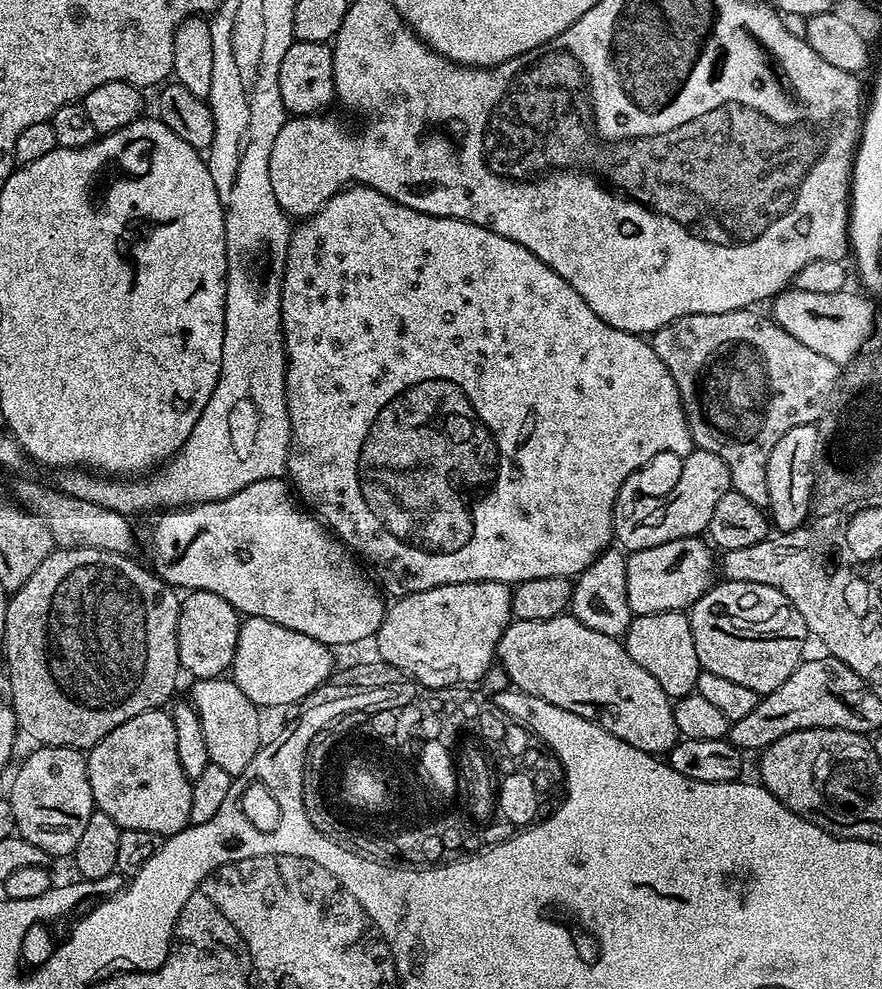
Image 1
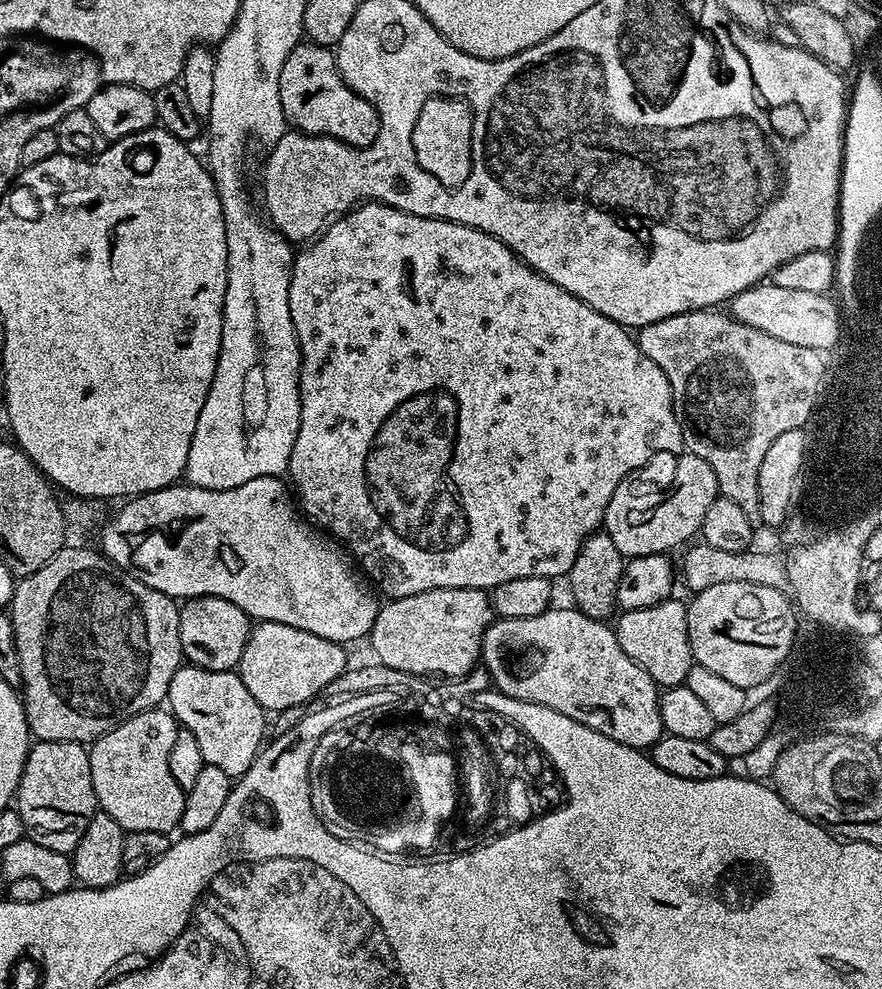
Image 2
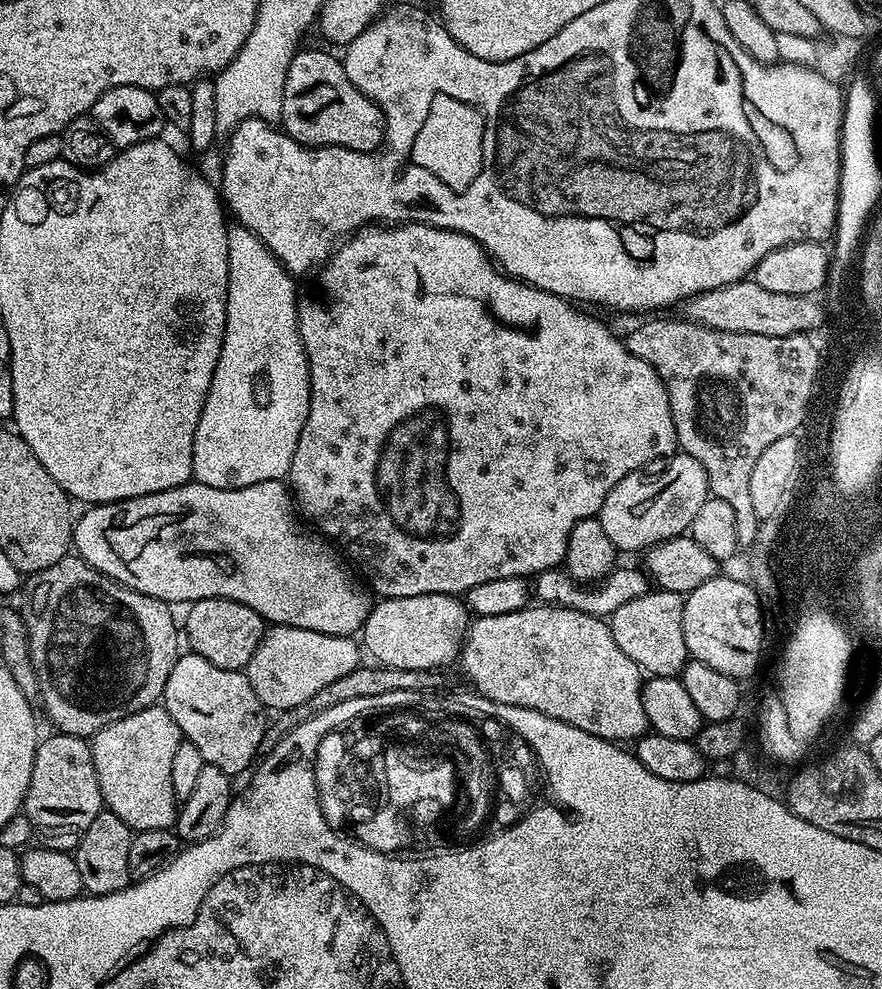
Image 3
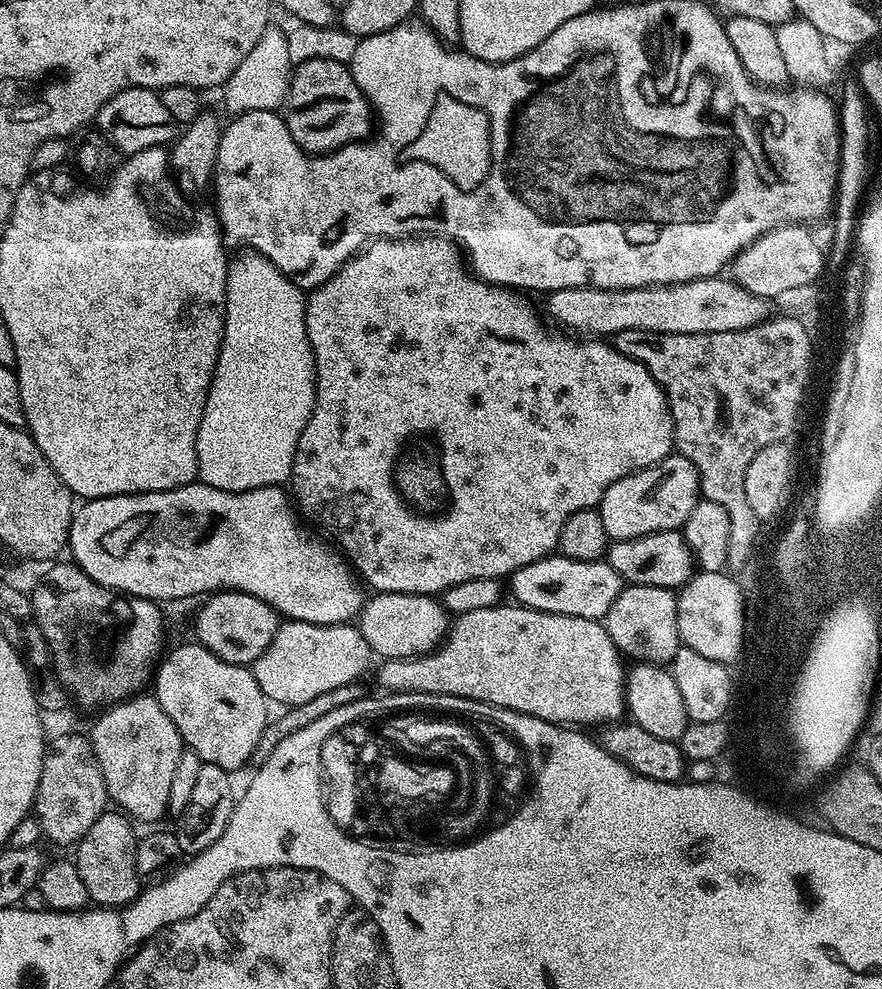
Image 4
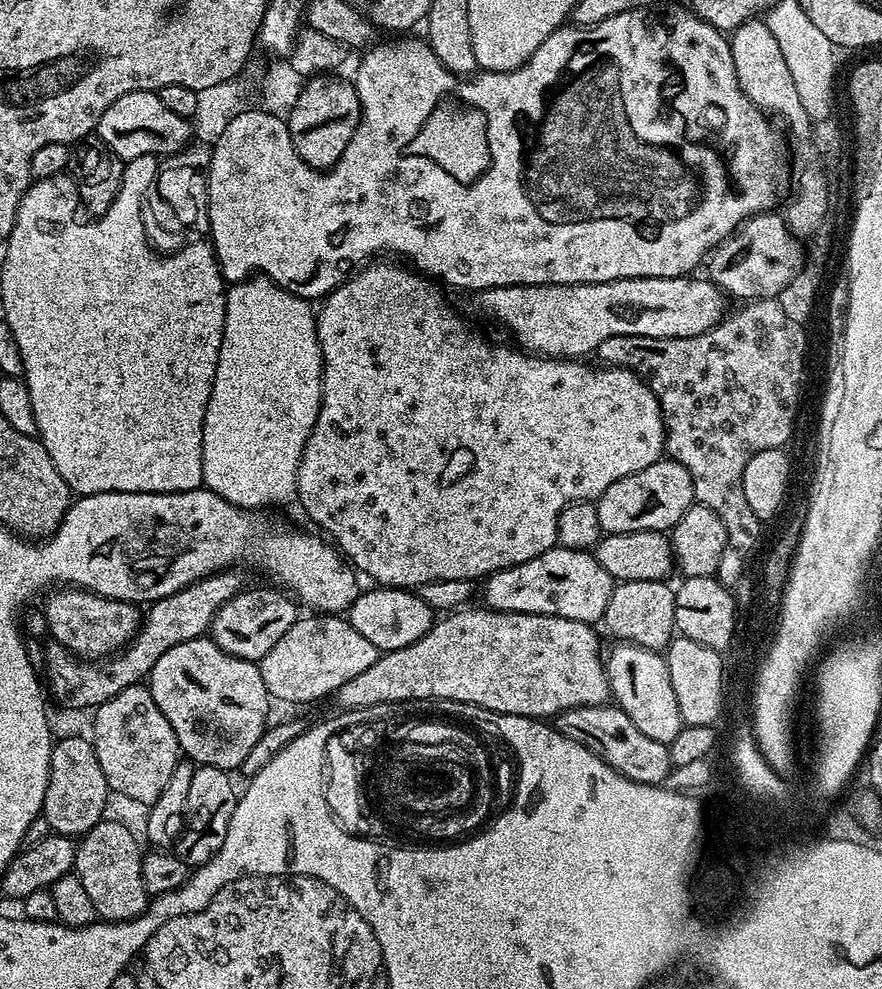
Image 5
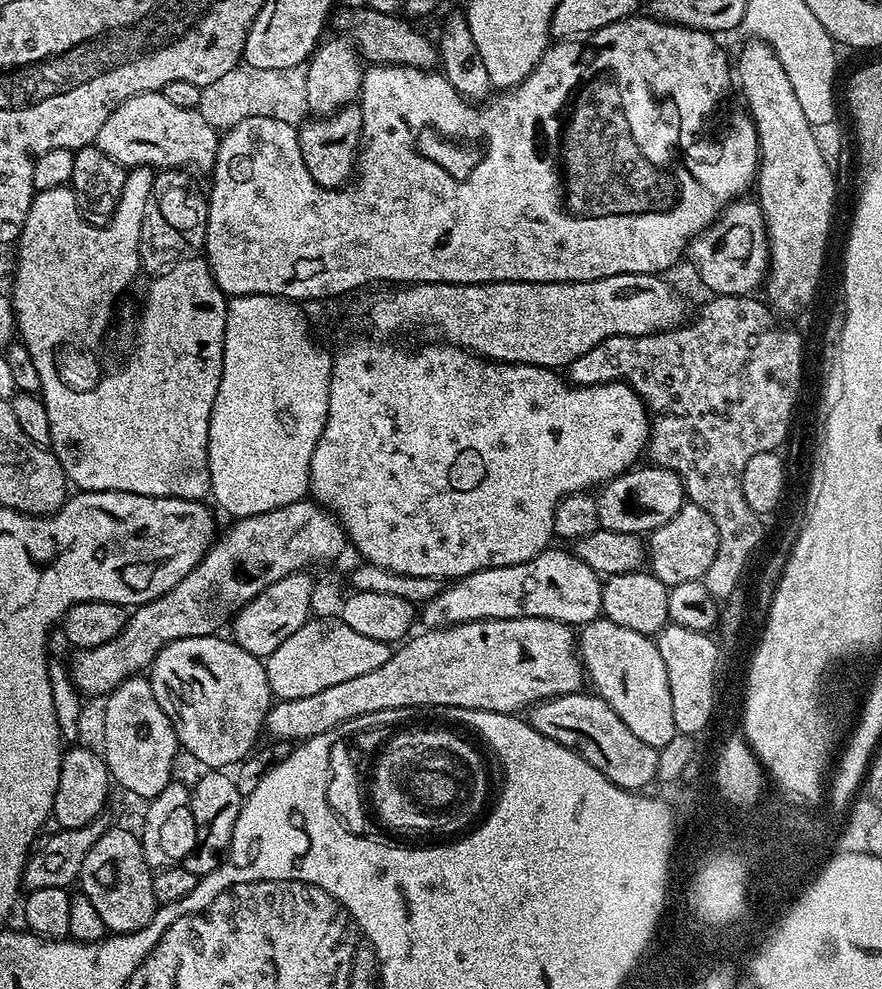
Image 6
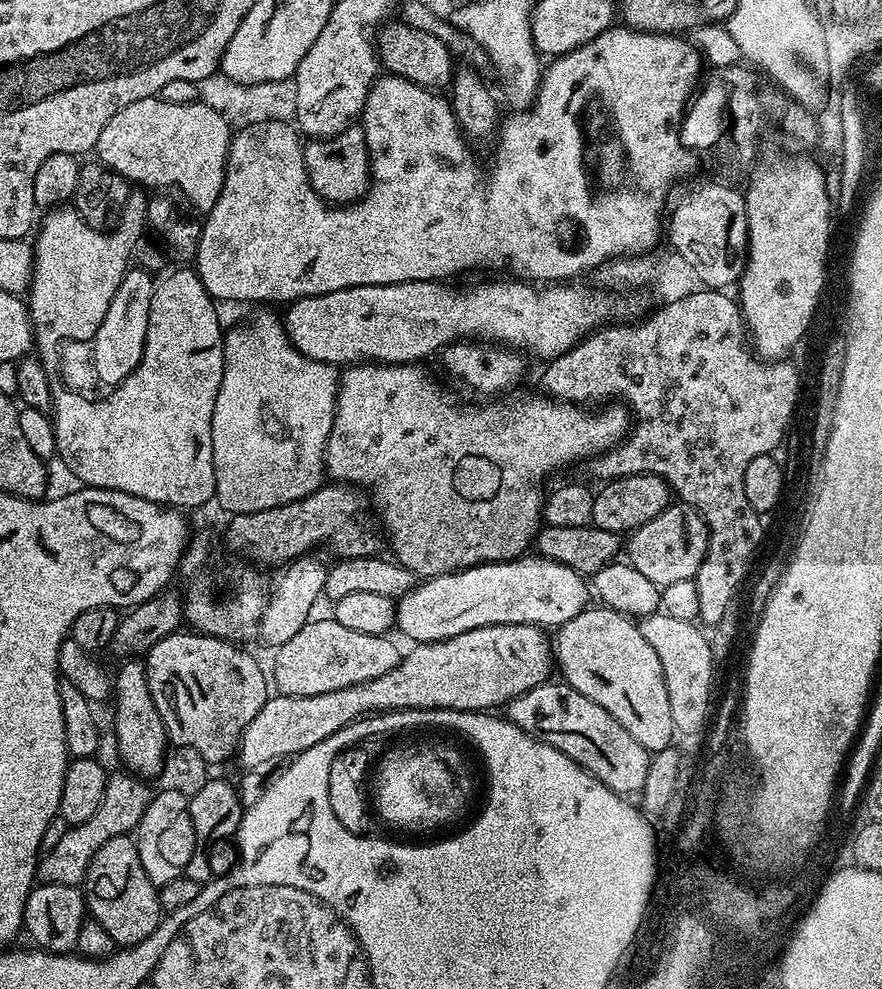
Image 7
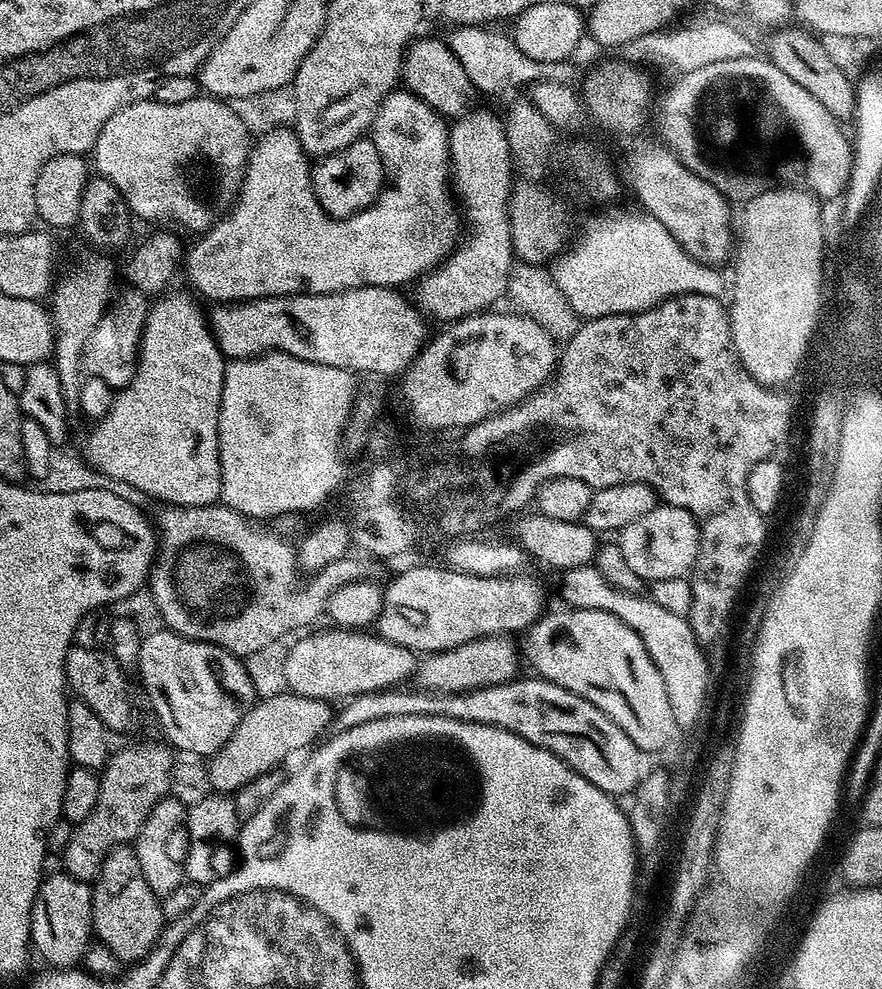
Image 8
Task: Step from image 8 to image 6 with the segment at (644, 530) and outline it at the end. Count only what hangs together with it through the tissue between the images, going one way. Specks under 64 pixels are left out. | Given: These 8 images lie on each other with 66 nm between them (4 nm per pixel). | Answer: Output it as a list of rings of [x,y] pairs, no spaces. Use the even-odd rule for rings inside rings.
[[[686,502],[662,526],[658,526],[646,540],[646,564],[653,576],[668,585],[678,586],[678,582],[694,582],[703,580],[706,570],[714,562],[720,549],[718,526],[714,526],[714,518],[702,510],[702,506]]]

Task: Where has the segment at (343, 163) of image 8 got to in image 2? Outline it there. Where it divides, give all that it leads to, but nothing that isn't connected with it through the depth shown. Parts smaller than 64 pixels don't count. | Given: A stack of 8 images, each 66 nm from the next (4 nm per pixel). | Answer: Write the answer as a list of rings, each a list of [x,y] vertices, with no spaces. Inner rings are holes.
[[[301,42],[290,50],[278,78],[285,121],[307,136],[329,136],[351,148],[369,148],[380,133],[380,115],[370,101],[362,98],[342,78],[331,47]]]

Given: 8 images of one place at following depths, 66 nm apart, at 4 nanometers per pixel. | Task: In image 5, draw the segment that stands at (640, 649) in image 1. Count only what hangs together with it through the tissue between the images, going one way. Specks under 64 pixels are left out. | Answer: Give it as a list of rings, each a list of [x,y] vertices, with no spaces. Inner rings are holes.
[[[662,580],[617,583],[610,594],[610,602],[606,602],[603,627],[608,627],[609,634],[617,636],[617,641],[649,648],[651,652],[667,649],[668,643],[677,635],[674,618],[676,594],[670,585]]]

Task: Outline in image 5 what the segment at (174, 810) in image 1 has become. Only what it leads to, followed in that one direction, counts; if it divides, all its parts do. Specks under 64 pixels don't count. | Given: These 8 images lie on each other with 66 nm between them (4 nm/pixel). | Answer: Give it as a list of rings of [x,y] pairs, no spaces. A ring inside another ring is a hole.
[[[143,683],[130,685],[114,695],[105,704],[96,708],[96,721],[92,744],[96,747],[98,762],[102,766],[102,774],[106,774],[106,782],[113,793],[125,796],[136,804],[150,806],[162,794],[166,782],[170,782],[170,774],[174,774],[176,765],[182,759],[180,743],[162,710],[158,710],[158,702],[154,702],[152,689]]]

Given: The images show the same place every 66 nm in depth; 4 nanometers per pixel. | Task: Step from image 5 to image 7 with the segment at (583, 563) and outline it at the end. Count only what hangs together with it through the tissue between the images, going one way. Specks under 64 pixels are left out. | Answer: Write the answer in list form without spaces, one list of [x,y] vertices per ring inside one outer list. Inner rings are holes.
[[[525,554],[519,560],[503,560],[501,564],[476,564],[473,568],[421,579],[415,588],[395,601],[395,627],[398,632],[400,628],[401,634],[409,636],[416,644],[438,642],[454,638],[454,634],[466,634],[466,630],[499,624],[534,624],[552,630],[582,614],[589,604],[590,584],[580,573],[570,570],[570,566],[562,566],[562,562],[548,560],[545,556]]]

